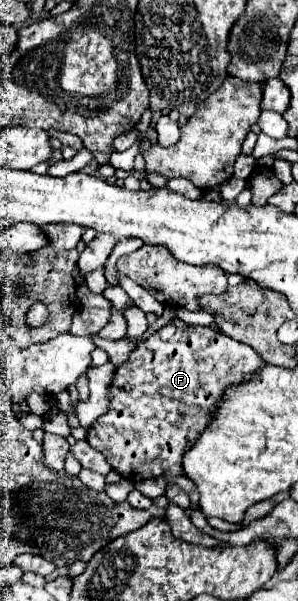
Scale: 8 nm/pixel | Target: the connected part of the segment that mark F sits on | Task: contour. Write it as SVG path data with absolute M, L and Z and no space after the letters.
M166 325L152 333L146 341L138 343L128 361L116 369L110 409L88 431L88 443L108 459L112 469L116 469L124 479L132 483L164 475L180 477L184 475L182 457L186 449L190 449L190 445L194 445L194 441L198 441L204 429L212 423L212 415L218 409L224 391L230 385L254 379L256 371L264 365L266 363L262 357L258 357L250 345L242 345L240 341L230 339L212 327L188 327L182 331L176 325Z

